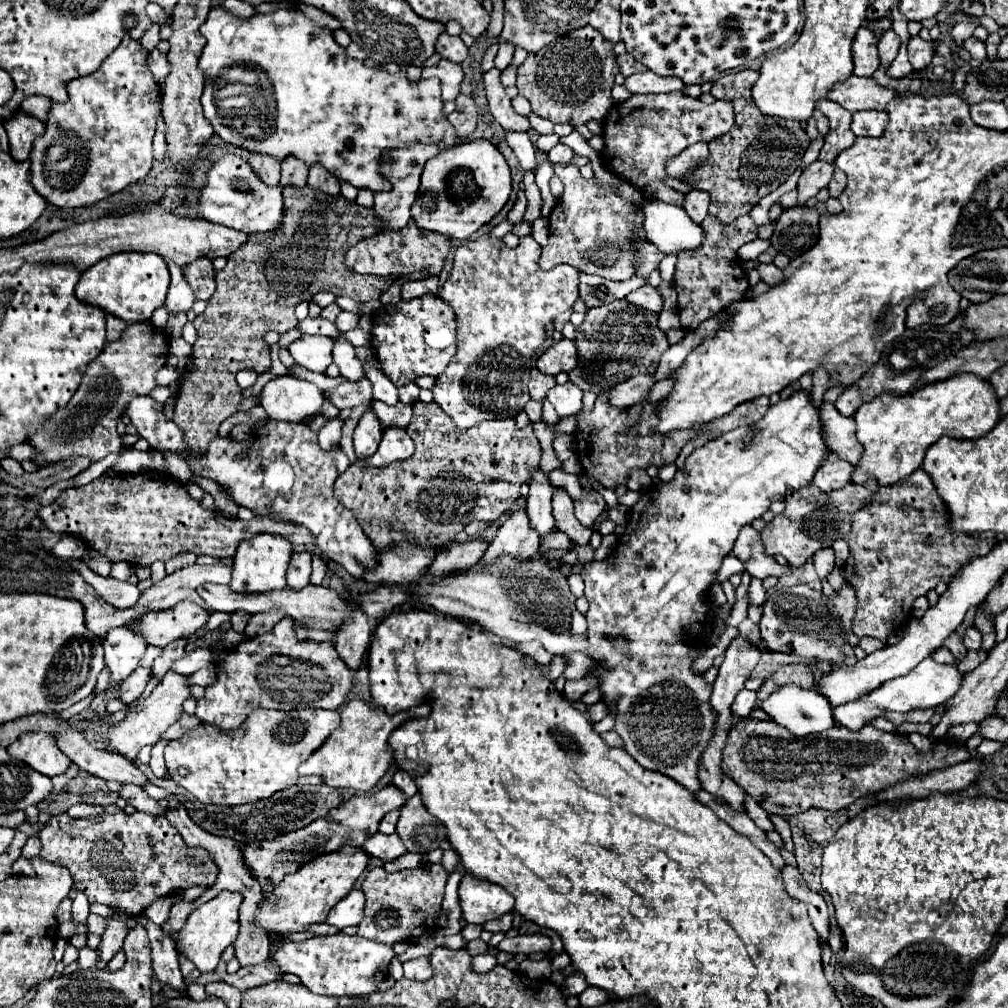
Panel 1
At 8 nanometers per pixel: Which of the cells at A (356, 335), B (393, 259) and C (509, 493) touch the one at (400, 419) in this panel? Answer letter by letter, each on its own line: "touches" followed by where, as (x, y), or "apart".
A: apart
B: apart
C: touches (411, 417)

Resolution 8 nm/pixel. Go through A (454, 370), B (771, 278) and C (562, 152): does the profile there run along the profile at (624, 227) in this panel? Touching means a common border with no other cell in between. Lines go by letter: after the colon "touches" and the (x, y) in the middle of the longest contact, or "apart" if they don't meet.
A: touches (556, 266)
B: apart
C: touches (561, 165)

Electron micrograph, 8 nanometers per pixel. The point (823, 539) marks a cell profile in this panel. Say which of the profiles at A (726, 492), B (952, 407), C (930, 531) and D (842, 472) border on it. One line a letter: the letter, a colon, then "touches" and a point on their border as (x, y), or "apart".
A: touches (794, 489)
B: touches (866, 480)
C: touches (858, 510)
D: touches (830, 490)

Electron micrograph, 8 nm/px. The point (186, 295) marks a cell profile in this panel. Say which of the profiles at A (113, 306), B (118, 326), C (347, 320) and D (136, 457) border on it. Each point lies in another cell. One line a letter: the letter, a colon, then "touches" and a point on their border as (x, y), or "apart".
A: touches (169, 282)
B: apart
C: apart
D: apart

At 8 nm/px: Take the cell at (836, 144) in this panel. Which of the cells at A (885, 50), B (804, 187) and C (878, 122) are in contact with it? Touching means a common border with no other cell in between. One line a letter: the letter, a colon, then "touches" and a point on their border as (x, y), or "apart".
A: apart
B: touches (825, 161)
C: touches (850, 127)

